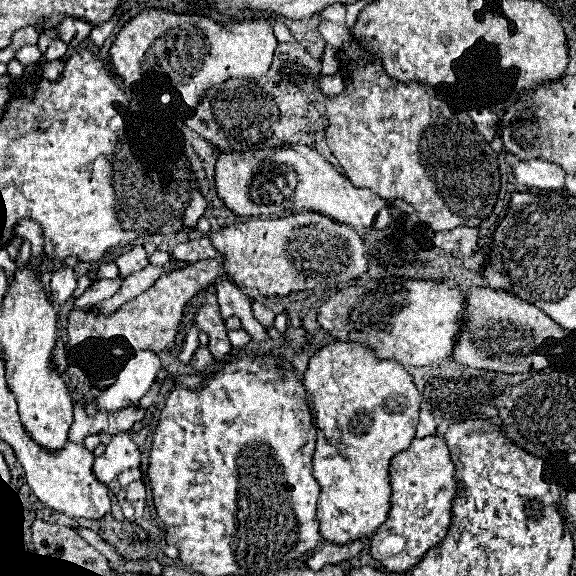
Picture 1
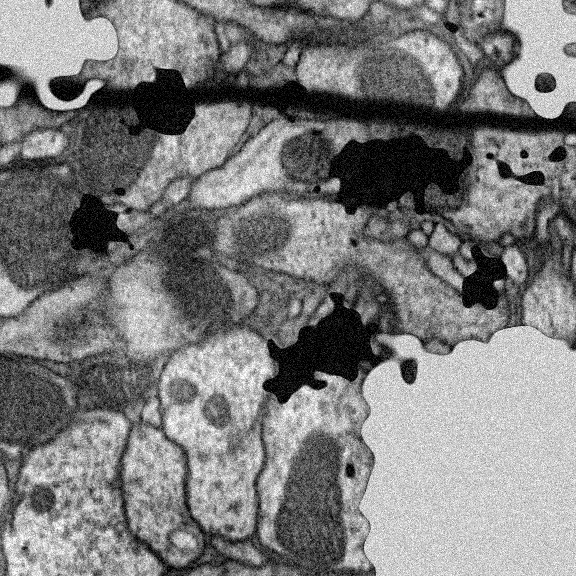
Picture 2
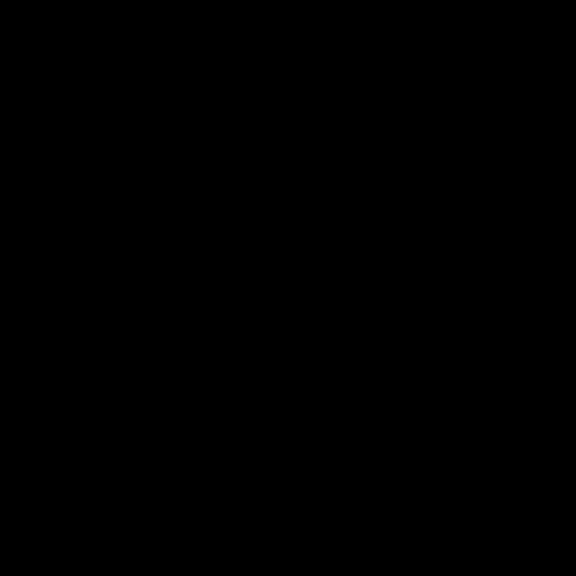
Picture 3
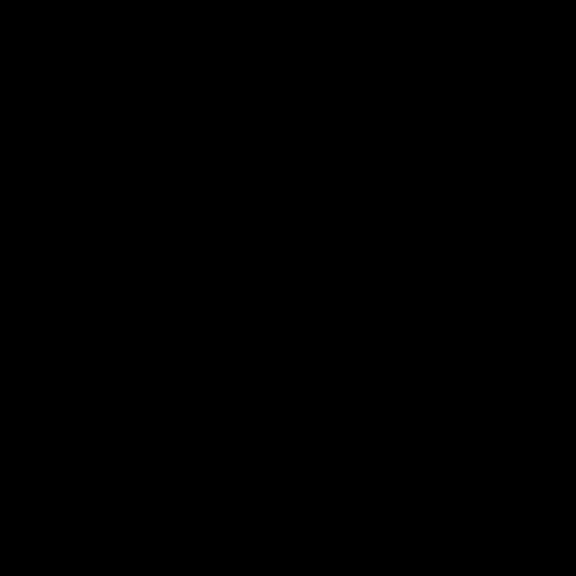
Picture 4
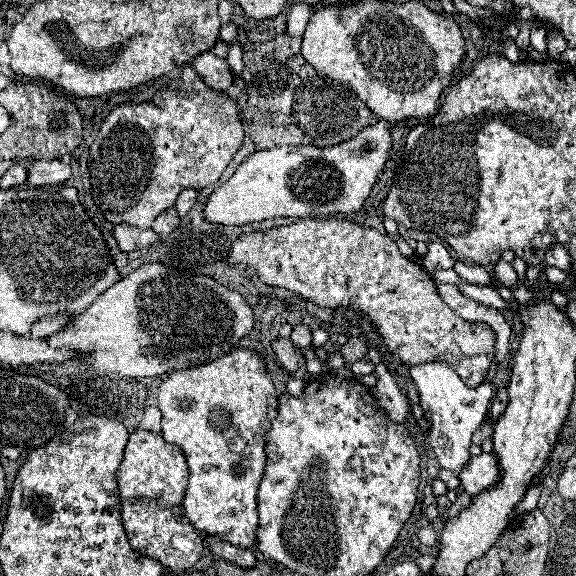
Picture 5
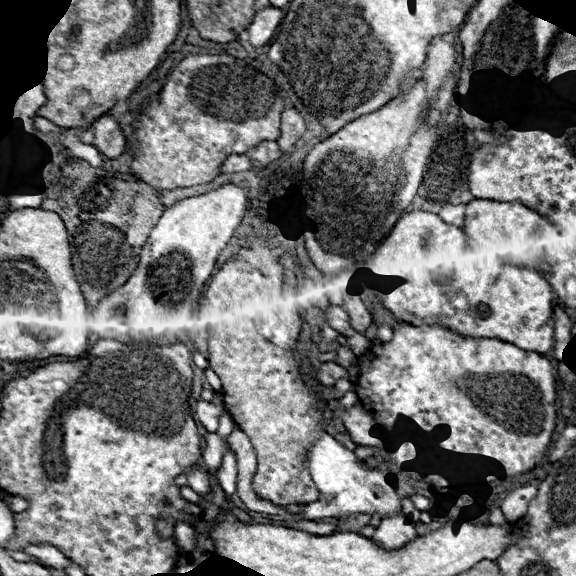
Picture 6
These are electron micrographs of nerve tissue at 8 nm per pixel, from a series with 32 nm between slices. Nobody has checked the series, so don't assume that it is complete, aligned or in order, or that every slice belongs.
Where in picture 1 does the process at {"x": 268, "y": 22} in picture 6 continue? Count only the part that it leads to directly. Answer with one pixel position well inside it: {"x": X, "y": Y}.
{"x": 549, "y": 177}

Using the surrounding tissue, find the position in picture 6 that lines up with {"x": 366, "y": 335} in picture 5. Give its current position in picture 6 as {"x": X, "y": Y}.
{"x": 309, "y": 378}

